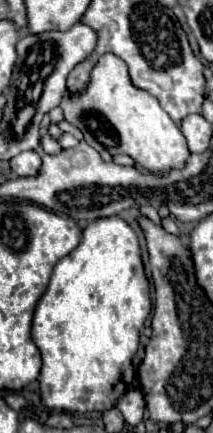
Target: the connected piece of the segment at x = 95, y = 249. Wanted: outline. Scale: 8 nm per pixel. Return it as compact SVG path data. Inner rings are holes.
M98 218L88 222L80 244L64 256L52 272L50 284L36 306L32 322L32 340L42 354L40 394L48 408L66 412L92 412L112 408L134 380L132 356L138 350L140 328L152 310L150 286L144 274L140 242L132 226L118 218Z

